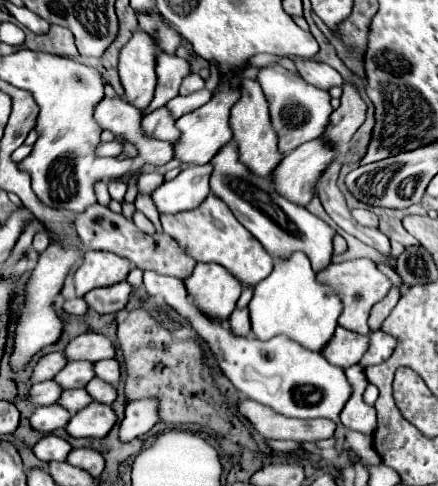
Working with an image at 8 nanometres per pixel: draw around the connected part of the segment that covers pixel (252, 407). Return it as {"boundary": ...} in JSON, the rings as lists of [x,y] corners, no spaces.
{"boundary":[[[240,398],[236,404],[238,412],[250,420],[256,432],[260,432],[264,438],[274,440],[294,440],[294,442],[312,442],[320,438],[332,438],[336,424],[332,420],[298,420],[288,418],[278,412],[274,412],[268,406],[262,406],[254,400]]]}

